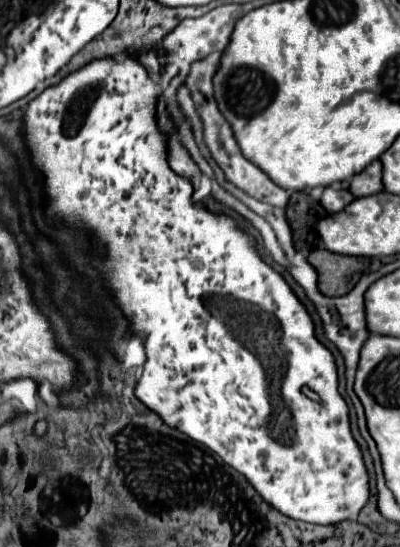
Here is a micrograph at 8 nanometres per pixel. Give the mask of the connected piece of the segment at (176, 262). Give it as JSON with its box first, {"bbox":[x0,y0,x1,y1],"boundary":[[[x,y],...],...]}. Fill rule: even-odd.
{"bbox":[25,53,369,525],"boundary":[[[123,53],[115,59],[99,59],[99,61],[87,63],[79,73],[73,73],[71,77],[63,79],[55,87],[45,89],[37,99],[29,103],[25,113],[25,133],[27,133],[27,145],[33,153],[33,165],[45,173],[47,215],[53,217],[55,221],[63,219],[69,225],[75,225],[79,229],[81,227],[95,229],[95,233],[103,235],[105,243],[109,245],[111,261],[105,263],[107,281],[115,291],[115,297],[123,307],[123,311],[131,317],[135,337],[143,337],[147,341],[147,363],[143,367],[143,375],[137,381],[135,395],[149,409],[153,409],[169,427],[179,429],[187,437],[195,439],[197,443],[203,443],[205,447],[221,455],[225,463],[229,463],[233,469],[245,475],[247,481],[259,491],[259,495],[283,515],[289,515],[291,519],[299,519],[307,523],[317,523],[317,525],[333,525],[345,519],[357,519],[359,511],[369,499],[369,483],[367,483],[369,477],[367,477],[361,451],[349,429],[349,409],[337,391],[337,369],[335,369],[331,351],[317,341],[315,327],[309,313],[305,311],[301,301],[295,297],[295,293],[289,289],[285,279],[259,259],[253,239],[241,233],[239,229],[235,229],[233,221],[229,221],[227,217],[215,217],[207,213],[203,207],[193,207],[191,183],[175,175],[167,165],[165,135],[161,135],[155,123],[155,101],[165,89],[165,83],[175,73],[177,73],[177,67],[167,65],[161,71],[161,75],[153,75],[151,69],[145,63],[139,63],[133,53]],[[303,385],[311,387],[317,395],[321,395],[321,399],[319,401],[305,399],[301,391]]]}

